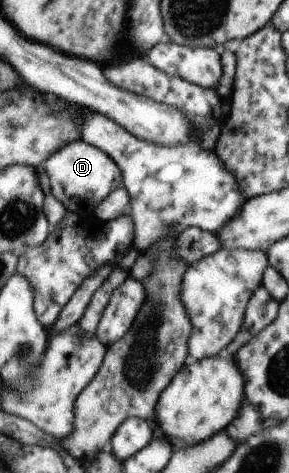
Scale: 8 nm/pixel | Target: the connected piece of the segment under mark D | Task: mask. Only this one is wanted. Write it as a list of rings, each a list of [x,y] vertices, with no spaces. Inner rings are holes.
[[[81,140],[65,144],[65,148],[57,150],[45,160],[44,166],[52,196],[65,206],[66,212],[76,216],[80,216],[84,210],[97,209],[97,204],[101,204],[113,190],[123,186],[124,175],[118,165],[105,152]]]

